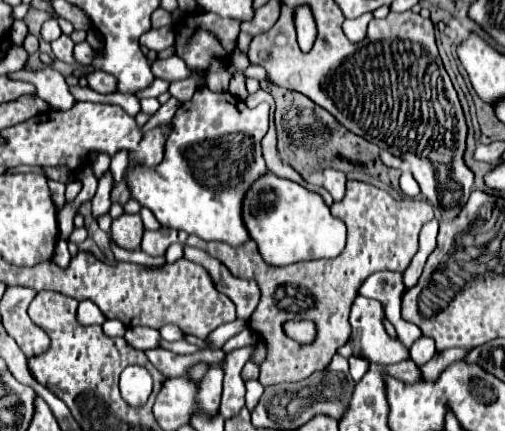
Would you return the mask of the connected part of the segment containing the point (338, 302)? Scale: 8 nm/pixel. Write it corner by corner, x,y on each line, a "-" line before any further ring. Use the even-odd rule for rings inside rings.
348,181
344,199
340,203
334,203
330,209
332,215
342,219
348,227
346,249
336,259
316,259
286,267
270,267
260,257
252,239
236,249
226,243
202,241
194,235
190,235
186,241
186,245
204,249
206,253
222,261
236,277
254,279
260,285
262,299
252,313
248,327
258,333
268,347
268,355
260,365
258,377
262,385
302,381
314,371
326,369
338,347
342,347
350,339
352,327
348,323
348,315
360,285
374,271
404,271
408,267
408,259
418,251
418,235
424,221
434,219
434,209
426,201
396,201
386,191
360,181
-
302,311
306,311
306,321
312,321
316,325
316,341
312,341
310,345
300,345
284,333
284,323
294,321

